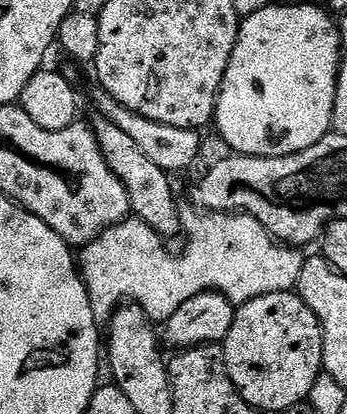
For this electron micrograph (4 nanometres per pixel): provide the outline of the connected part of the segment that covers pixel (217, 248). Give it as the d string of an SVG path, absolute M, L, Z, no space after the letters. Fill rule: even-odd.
M184 213L181 218L181 230L185 238L187 234L187 247L183 254L170 254L163 247L166 246L164 239L153 232L149 224L134 216L110 226L100 238L94 238L90 244L82 247L77 265L89 292L89 304L93 304L96 322L110 323L115 311L127 303L140 306L152 323L162 324L169 316L173 316L173 312L177 312L177 308L181 308L181 304L185 304L185 300L206 290L219 290L230 302L242 304L262 294L286 294L298 287L305 257L302 249L280 244L256 218L248 214L194 213Z

